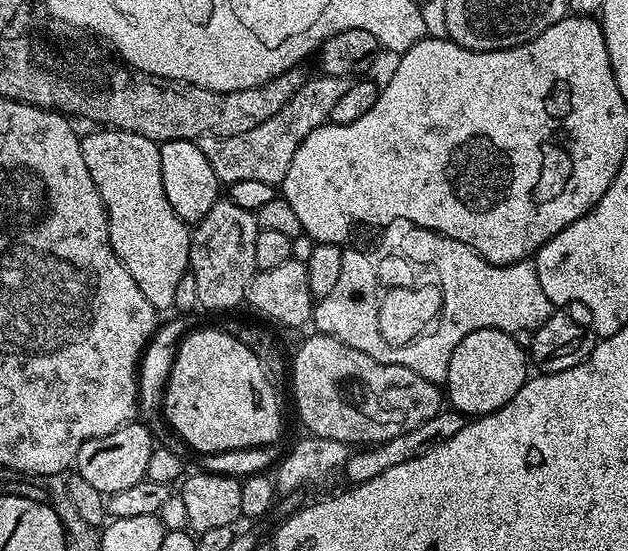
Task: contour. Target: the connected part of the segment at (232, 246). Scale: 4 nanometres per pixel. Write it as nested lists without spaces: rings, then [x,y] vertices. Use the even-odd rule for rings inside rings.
[[[220,199],[204,215],[204,219],[193,226],[190,235],[190,267],[188,272],[196,275],[196,295],[199,306],[206,309],[234,309],[246,300],[246,292],[259,267],[256,263],[256,235],[258,219],[251,210],[240,207],[229,199]]]

